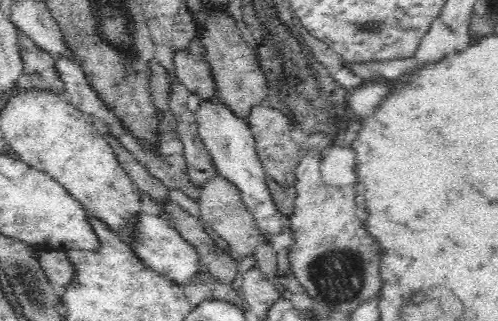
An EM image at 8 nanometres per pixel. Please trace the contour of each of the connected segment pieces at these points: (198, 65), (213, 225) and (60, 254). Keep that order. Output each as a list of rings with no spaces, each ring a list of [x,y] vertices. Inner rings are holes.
[[[189,50],[175,54],[175,73],[179,81],[188,87],[191,93],[197,94],[202,100],[216,100],[214,73],[205,56],[191,53]]]
[[[216,175],[208,182],[204,182],[202,194],[199,198],[199,220],[204,226],[210,226],[210,230],[214,230],[220,238],[228,242],[229,248],[235,252],[236,259],[240,260],[244,256],[253,255],[258,244],[258,238],[261,236],[261,230],[257,227],[255,217],[247,209],[240,189],[232,181],[223,176]]]
[[[42,248],[39,252],[39,263],[48,275],[49,280],[66,288],[76,278],[76,271],[65,251]]]

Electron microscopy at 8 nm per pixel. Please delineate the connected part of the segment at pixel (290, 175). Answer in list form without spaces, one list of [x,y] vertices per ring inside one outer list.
[[[262,104],[252,107],[252,114],[248,117],[247,123],[253,132],[257,153],[268,176],[282,186],[294,188],[297,181],[295,170],[299,163],[299,145],[292,140],[290,132],[292,132],[295,122],[280,110]]]

